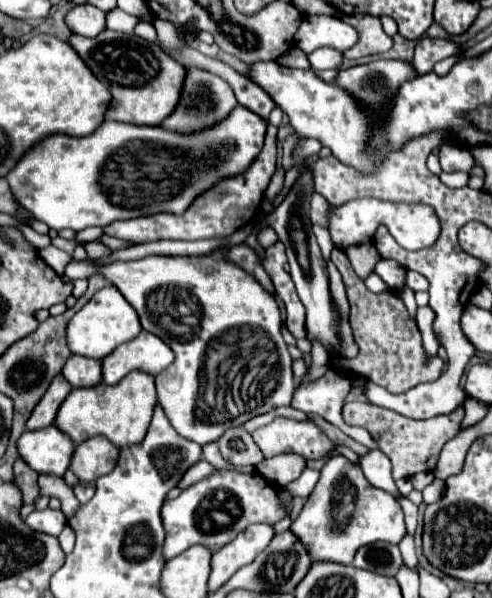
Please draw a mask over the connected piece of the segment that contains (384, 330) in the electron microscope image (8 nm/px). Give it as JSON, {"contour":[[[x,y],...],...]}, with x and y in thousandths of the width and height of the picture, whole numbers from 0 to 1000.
{"contour":[[[679,415],[671,431],[695,458],[703,492],[711,502],[711,532],[707,535],[711,535],[720,569],[732,582],[724,599],[715,599],[715,602],[679,599],[675,609],[683,615],[691,615],[695,622],[736,625],[736,629],[752,632],[752,639],[785,649],[789,656],[805,656],[805,659],[825,656],[854,639],[886,635],[898,625],[902,605],[890,595],[874,599],[874,602],[866,599],[866,592],[858,585],[854,552],[850,552],[846,538],[833,532],[821,505],[801,488],[776,488],[776,492],[752,488],[740,478],[740,472],[724,462],[724,455],[715,452],[715,445],[707,438],[707,428],[691,415]]]}

